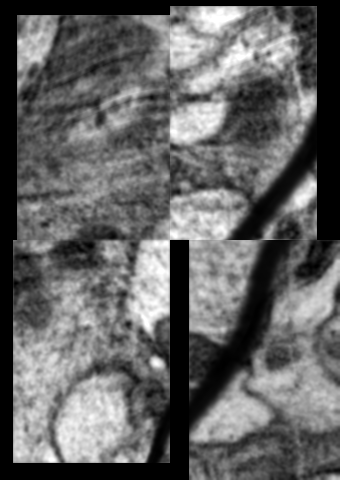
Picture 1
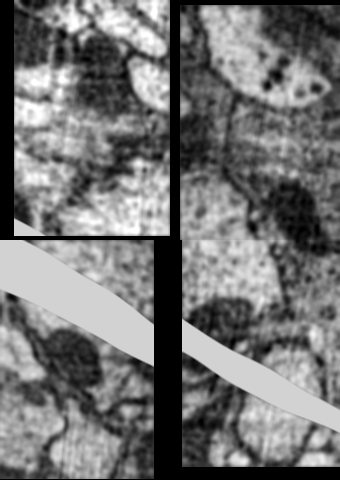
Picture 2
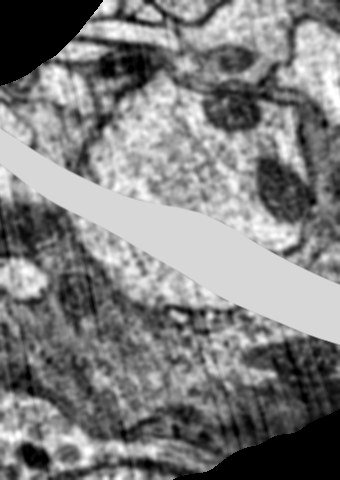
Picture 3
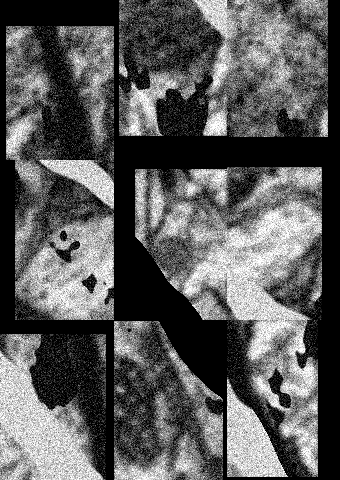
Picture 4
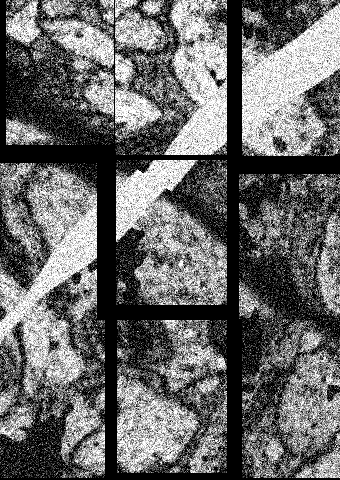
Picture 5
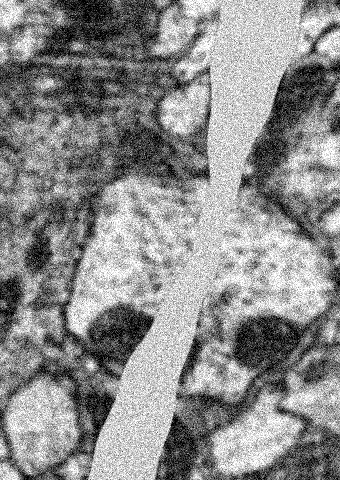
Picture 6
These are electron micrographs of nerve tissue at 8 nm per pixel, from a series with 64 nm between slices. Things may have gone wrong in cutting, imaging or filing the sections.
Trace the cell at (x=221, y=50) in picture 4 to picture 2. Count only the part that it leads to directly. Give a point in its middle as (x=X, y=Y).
(x=157, y=87)

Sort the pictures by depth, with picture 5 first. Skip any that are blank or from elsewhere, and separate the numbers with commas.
5, 2, 1, 6, 3, 4

